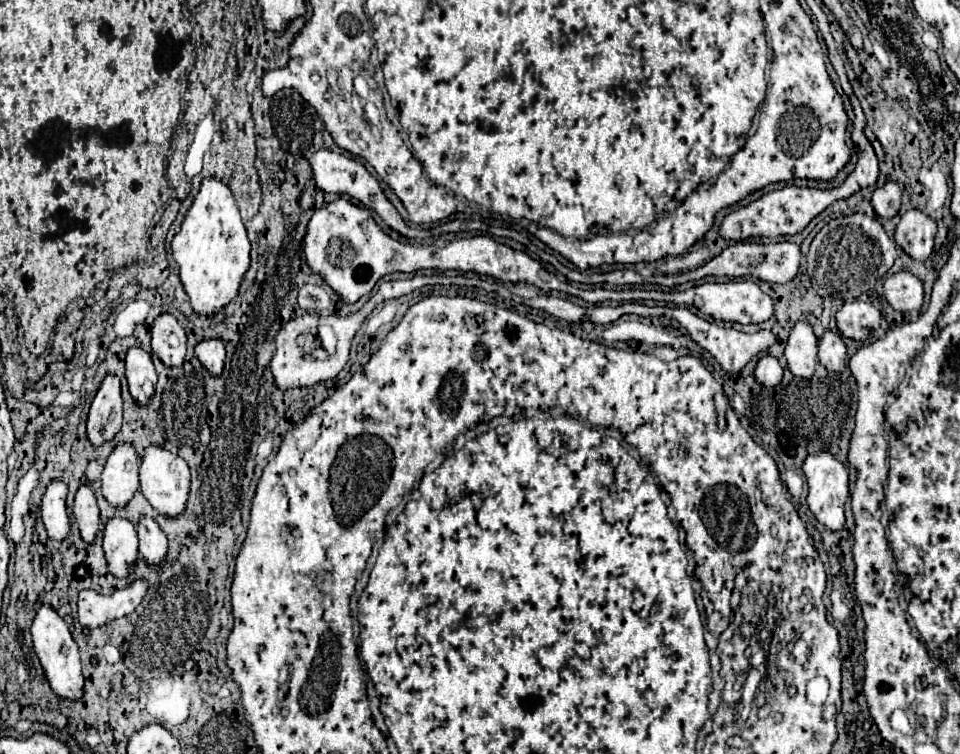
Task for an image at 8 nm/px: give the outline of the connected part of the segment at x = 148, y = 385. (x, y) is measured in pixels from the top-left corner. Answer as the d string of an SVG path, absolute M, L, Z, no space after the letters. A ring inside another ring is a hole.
M130 348L126 354L126 380L130 394L138 404L148 404L154 386L156 386L156 370L152 364L150 352L144 348Z

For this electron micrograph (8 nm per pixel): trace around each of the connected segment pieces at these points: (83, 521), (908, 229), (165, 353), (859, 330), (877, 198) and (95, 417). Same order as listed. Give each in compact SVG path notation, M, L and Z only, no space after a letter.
M80 486L74 500L74 518L80 528L80 534L86 542L94 542L94 536L98 532L98 504L94 490L90 486Z
M912 208L906 214L902 214L894 236L896 236L896 244L908 256L924 262L932 254L932 248L934 248L936 222L924 212Z
M164 312L154 320L152 326L152 352L166 366L180 366L186 354L186 330L180 322Z
M848 300L836 312L840 334L852 340L866 340L870 332L880 326L880 318L880 310L864 300Z
M886 182L878 186L872 194L872 206L880 218L894 218L900 210L902 188L896 182Z
M108 374L90 406L88 414L88 440L94 446L100 446L106 440L112 440L122 424L122 392L120 380L114 374Z

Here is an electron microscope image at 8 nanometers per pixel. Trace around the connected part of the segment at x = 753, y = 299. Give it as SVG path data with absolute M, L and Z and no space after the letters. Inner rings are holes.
M742 280L704 284L704 310L706 316L722 322L758 324L772 316L774 304L770 296L758 288L758 284Z

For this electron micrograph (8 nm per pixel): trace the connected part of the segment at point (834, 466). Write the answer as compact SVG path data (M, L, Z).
M822 450L816 454L808 454L802 470L808 480L808 508L810 508L810 512L818 518L818 522L828 526L830 530L840 530L844 526L844 504L850 496L848 468L834 454L830 454L828 450Z

